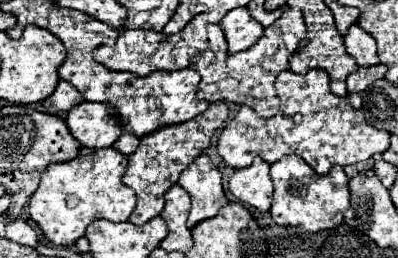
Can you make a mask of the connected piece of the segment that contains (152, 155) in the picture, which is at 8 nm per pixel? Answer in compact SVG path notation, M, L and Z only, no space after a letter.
M215 102L209 104L209 108L195 116L193 120L181 122L181 124L171 124L171 126L161 126L151 134L145 134L137 146L137 150L129 156L129 166L127 172L123 174L123 184L135 190L137 194L137 206L131 214L133 224L145 224L147 220L155 218L163 210L163 194L173 186L179 178L179 174L185 170L187 164L195 160L207 146L217 128L223 128L223 124L229 118L229 108L225 102Z

